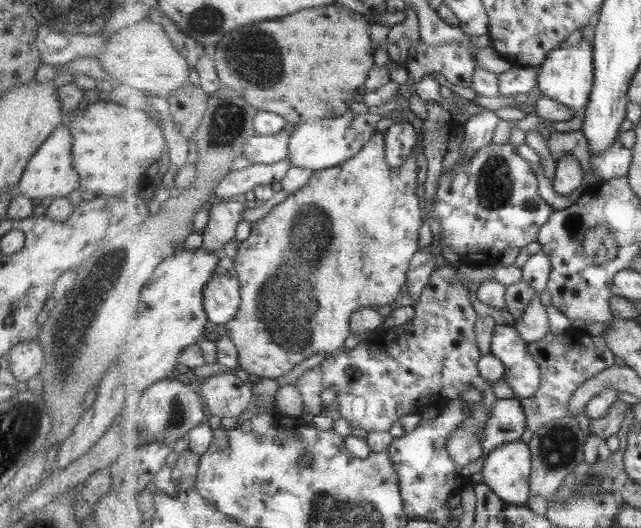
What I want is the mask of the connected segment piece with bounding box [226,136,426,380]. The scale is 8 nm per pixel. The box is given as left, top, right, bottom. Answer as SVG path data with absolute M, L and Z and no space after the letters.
M381 136L371 139L359 154L343 164L325 170L314 171L309 181L298 191L291 193L284 201L276 204L266 218L251 224L250 235L238 245L234 245L232 253L241 285L241 304L239 312L233 320L226 324L227 334L233 338L240 354L240 368L248 374L256 374L267 379L279 379L289 374L303 360L325 353L333 355L343 350L345 340L352 334L352 314L361 307L394 306L397 294L408 282L408 270L415 253L419 248L419 230L425 222L423 196L419 193L418 162L414 155L395 172L386 160L386 141Z

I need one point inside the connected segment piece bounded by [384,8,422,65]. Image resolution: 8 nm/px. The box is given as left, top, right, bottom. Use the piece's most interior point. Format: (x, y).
(402, 37)

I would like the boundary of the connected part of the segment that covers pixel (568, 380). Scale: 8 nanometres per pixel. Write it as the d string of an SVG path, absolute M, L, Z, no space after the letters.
M567 329L556 337L549 333L543 340L531 342L530 351L542 370L542 383L535 396L521 399L504 377L497 380L493 387L500 399L520 400L524 405L525 415L528 417L528 430L533 434L548 425L549 422L553 422L555 418L569 416L569 403L577 390L587 380L597 376L603 370L611 368L617 362L616 354L609 348L605 336L593 336L583 329L574 331Z

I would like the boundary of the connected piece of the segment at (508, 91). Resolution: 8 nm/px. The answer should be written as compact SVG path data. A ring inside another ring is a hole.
M513 66L509 71L498 75L500 94L503 97L529 94L535 86L538 86L539 74L539 67Z

